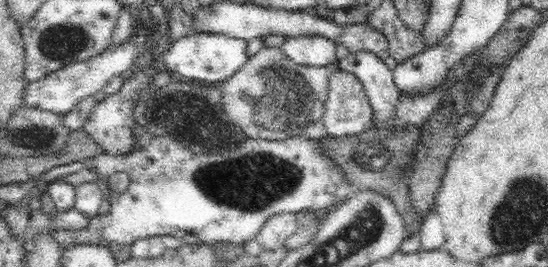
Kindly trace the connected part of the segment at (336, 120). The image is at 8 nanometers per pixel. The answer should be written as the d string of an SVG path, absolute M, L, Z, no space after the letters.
M340 69L330 74L321 121L328 134L348 138L373 127L372 108L360 80Z

